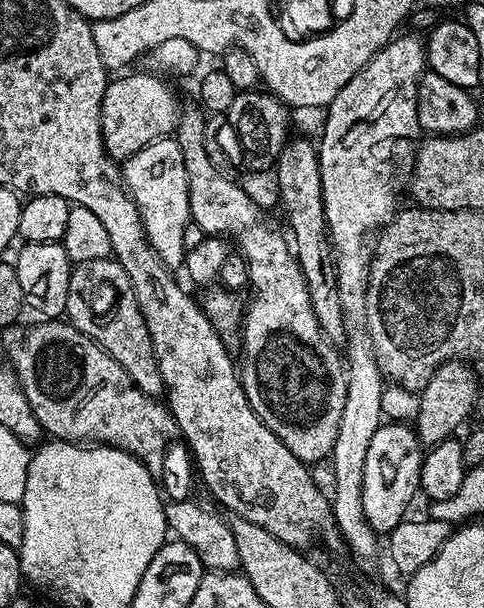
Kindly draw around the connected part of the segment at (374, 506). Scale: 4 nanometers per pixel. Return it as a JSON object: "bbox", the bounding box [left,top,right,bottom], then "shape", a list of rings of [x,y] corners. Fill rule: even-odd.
{"bbox":[363,424,423,536],"shape":[[[383,424],[371,436],[371,448],[367,448],[367,464],[363,464],[363,512],[378,535],[385,536],[403,522],[410,513],[413,497],[418,497],[421,488],[421,460],[423,447],[417,439],[417,431],[409,424]]]}

